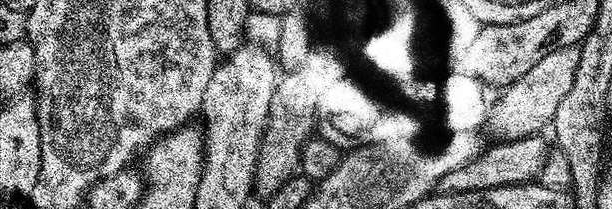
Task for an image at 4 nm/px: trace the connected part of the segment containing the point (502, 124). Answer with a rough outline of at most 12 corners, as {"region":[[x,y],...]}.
{"region":[[554,48],[502,89],[486,127],[504,142],[550,129],[581,50]]}

